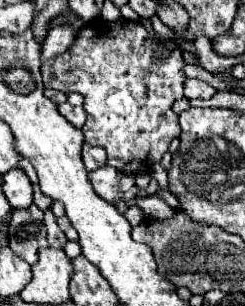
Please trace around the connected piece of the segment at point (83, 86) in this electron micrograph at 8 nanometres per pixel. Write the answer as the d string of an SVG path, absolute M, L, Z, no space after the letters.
M94 18L94 20L86 22L84 28L78 30L74 44L72 44L64 54L60 54L60 56L56 56L56 58L52 58L52 60L46 60L46 62L42 64L42 76L44 76L44 86L46 86L46 88L54 88L54 90L60 90L60 92L78 92L78 94L84 96L84 110L88 112L88 120L86 120L86 124L84 124L84 128L82 128L84 138L86 138L88 144L104 148L106 154L108 154L108 162L106 162L106 164L112 166L112 168L116 168L116 170L122 172L122 174L150 174L150 172L152 172L152 166L154 166L156 162L160 162L160 158L162 158L164 152L168 150L170 142L180 136L178 114L172 110L172 104L174 104L176 100L184 98L184 80L186 80L184 66L186 66L186 62L184 62L184 58L182 58L182 48L178 48L178 46L168 48L166 44L182 42L184 38L182 38L180 34L176 34L176 40L174 40L174 36L172 36L172 38L158 38L158 40L156 40L140 22L124 20L124 18L118 18L116 22L106 22L106 20L102 20L102 18Z

